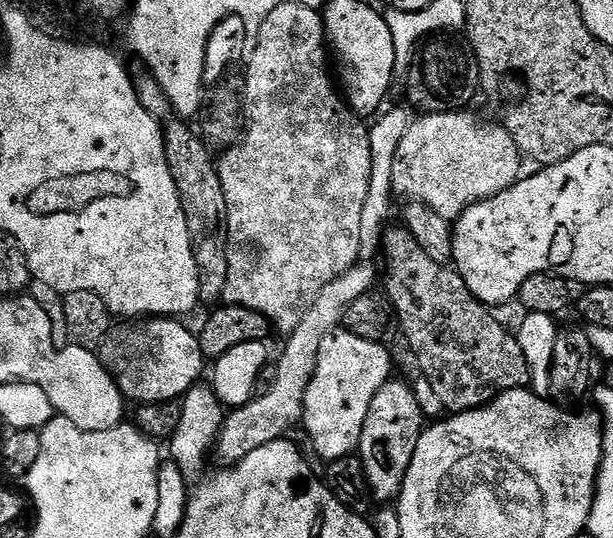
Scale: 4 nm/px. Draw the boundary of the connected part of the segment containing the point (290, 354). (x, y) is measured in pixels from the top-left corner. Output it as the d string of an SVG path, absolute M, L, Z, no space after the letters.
M358 261L354 267L347 269L347 273L335 277L335 281L325 285L319 297L311 301L299 325L295 325L295 329L284 340L285 348L281 356L276 356L277 372L271 390L264 397L252 398L244 405L234 406L230 410L233 412L224 416L215 444L215 455L222 459L222 464L232 465L243 461L247 453L255 453L255 449L263 449L263 445L271 441L286 438L290 434L288 431L304 420L307 385L311 385L319 365L319 345L323 345L325 338L344 324L350 305L378 286L379 271L365 262Z

